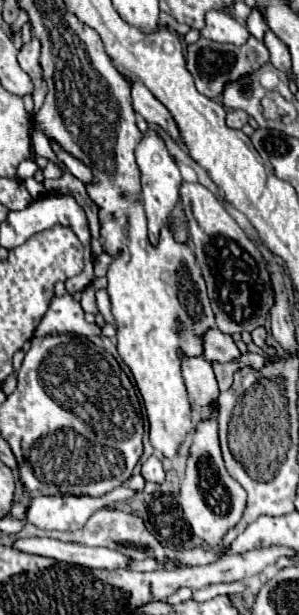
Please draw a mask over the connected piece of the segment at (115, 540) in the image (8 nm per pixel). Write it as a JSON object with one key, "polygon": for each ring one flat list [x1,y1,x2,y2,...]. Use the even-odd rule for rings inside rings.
{"polygon":[[104,508,104,510,98,510,96,514,90,516,90,520,76,532,40,532,40,530,34,530,34,526,30,524,24,524,20,536,48,536,48,538,56,538,56,540,62,540,62,542,82,542,82,544,88,544,88,546,106,546,106,548,112,548,112,550,120,550,124,552,126,556,134,558,134,560,144,560,144,558,156,558,156,560,164,560,166,556,170,558,178,558,180,562,188,564,188,566,202,566,202,564,210,564,216,560,216,554,210,552,210,550,204,550,204,548,194,548,194,550,168,550,164,546,160,546,160,542,146,530,144,522,140,516,136,514,130,514,130,512,122,512,122,510,116,510,116,508]]}

